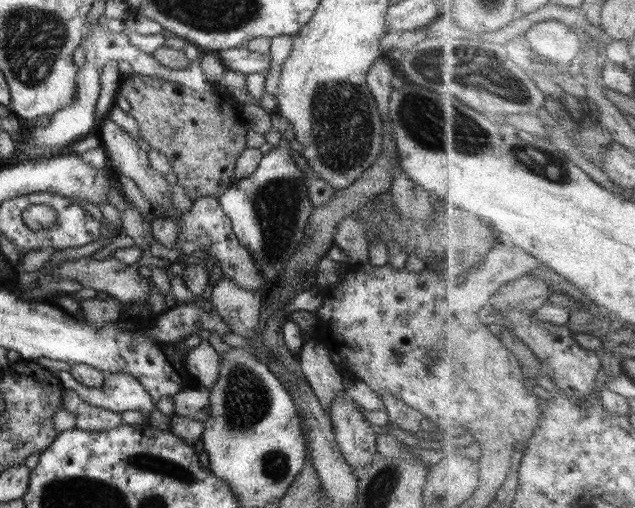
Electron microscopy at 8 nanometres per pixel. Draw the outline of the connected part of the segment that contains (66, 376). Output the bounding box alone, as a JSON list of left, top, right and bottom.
[55,370,156,418]

